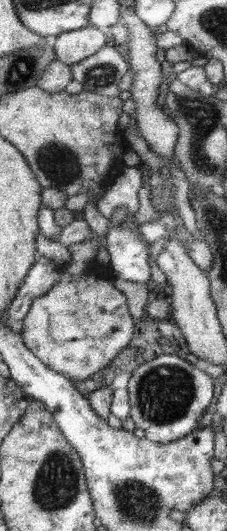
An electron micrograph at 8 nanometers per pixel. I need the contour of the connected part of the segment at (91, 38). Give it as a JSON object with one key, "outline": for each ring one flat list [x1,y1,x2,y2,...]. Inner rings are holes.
{"outline":[[94,26,65,32,52,39,56,60,71,67,92,57,111,43,109,32]]}

